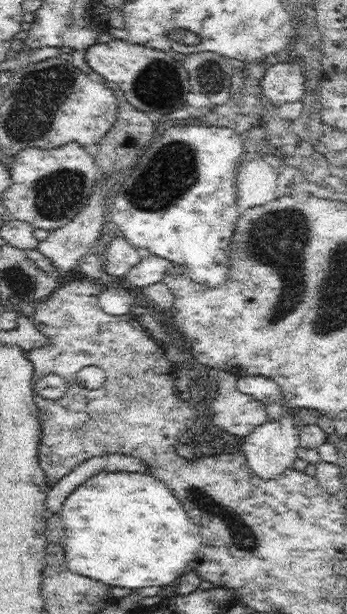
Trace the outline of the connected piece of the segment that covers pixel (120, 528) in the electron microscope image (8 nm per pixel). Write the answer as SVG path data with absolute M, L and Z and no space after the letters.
M100 471L91 477L86 479L83 485L78 485L73 493L64 499L62 508L59 511L61 516L61 523L63 524L63 536L64 536L64 548L65 559L67 568L77 575L87 575L87 577L93 577L93 579L99 580L108 586L127 587L129 589L141 589L141 587L162 587L167 584L175 584L178 578L187 572L187 569L192 567L195 555L200 551L201 547L201 534L197 525L194 525L193 520L189 517L188 513L185 513L186 509L183 509L184 505L179 498L167 487L167 484L163 483L160 479L157 479L151 473L141 472L128 472L128 471Z

